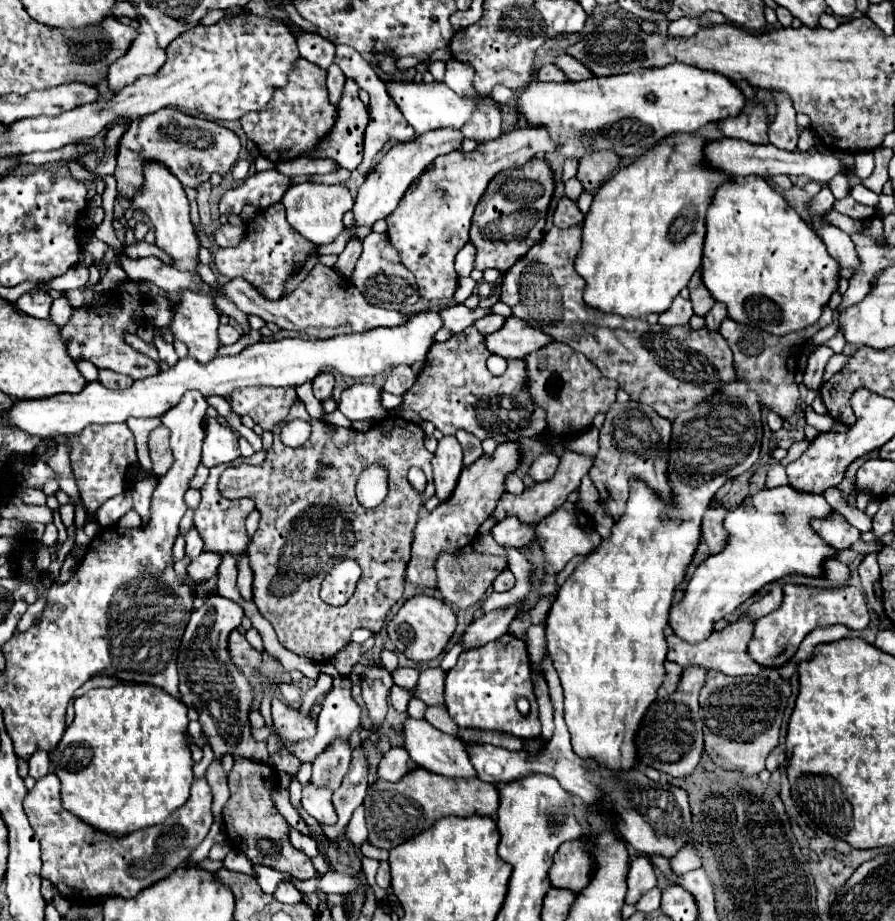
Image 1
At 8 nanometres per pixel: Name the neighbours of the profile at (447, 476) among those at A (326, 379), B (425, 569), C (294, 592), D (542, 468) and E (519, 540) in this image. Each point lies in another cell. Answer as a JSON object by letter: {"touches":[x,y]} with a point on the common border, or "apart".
{"A":"apart","B":{"touches":[455,486]},"C":{"touches":[432,474]},"D":"apart","E":"apart"}

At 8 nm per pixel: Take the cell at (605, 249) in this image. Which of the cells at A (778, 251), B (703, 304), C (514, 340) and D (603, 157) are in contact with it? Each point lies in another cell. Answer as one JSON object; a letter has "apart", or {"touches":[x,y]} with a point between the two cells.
{"A":{"touches":[705,220]},"B":{"touches":[692,275]},"C":"apart","D":{"touches":[607,178]}}

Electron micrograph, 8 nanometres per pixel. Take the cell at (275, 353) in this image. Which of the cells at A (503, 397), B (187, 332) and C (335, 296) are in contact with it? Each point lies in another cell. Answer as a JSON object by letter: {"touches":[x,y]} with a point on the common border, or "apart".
{"A":{"touches":[428,351]},"B":{"touches":[200,361]},"C":{"touches":[361,331]}}

